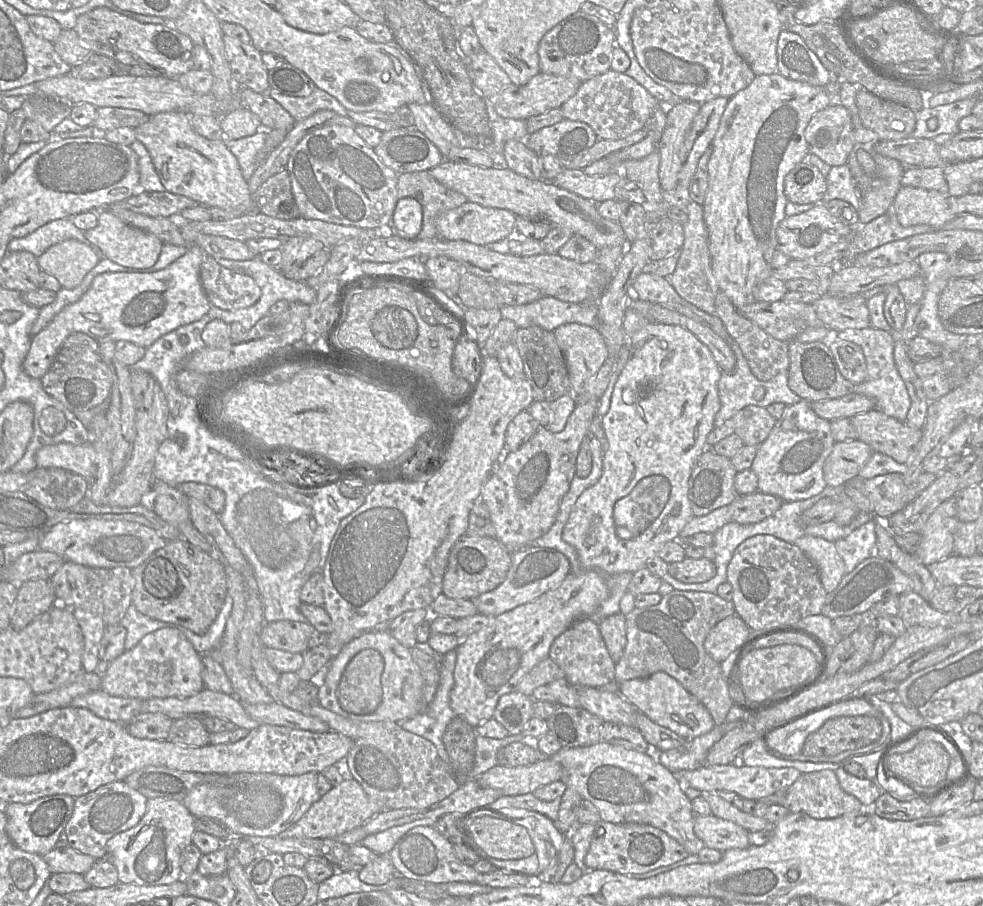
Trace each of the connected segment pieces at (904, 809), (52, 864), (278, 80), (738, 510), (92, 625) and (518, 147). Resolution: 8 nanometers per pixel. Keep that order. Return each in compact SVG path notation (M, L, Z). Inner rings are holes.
M884 792L877 798L872 809L881 818L910 821L930 816L930 801L921 797L900 801Z
M70 846L53 848L41 856L49 866L52 874L74 872L84 875L98 861L94 857L83 854Z
M284 59L268 70L267 74L270 89L275 89L284 95L304 97L310 95L316 87L303 71Z
M753 492L739 495L731 504L732 521L739 524L754 524L773 515L783 501L777 496Z
M74 608L71 609L84 637L84 650L82 654L82 670L95 672L98 667L99 647L105 627L102 618L92 612Z
M509 140L503 148L504 164L515 173L532 180L546 180L539 155L520 140Z

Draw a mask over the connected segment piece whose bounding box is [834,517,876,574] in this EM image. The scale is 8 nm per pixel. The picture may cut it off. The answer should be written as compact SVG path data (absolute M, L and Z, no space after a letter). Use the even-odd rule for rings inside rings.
M873 517L845 538L834 542L837 552L844 562L846 574L853 571L865 559L876 556L875 523L876 518Z

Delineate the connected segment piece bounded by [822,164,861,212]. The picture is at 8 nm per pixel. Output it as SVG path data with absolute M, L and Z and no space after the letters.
M847 164L832 166L826 180L827 190L823 196L823 203L833 199L844 200L850 203L857 212L859 211L861 206L859 189Z

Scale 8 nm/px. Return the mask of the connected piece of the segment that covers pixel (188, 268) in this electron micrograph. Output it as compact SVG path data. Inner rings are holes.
M192 245L185 255L162 270L151 273L105 272L97 275L78 301L66 306L44 329L31 338L28 354L23 361L23 370L33 378L42 378L65 339L75 332L85 333L97 341L124 340L147 348L180 326L200 320L210 310L210 302L200 281L203 254L204 251L198 245Z

